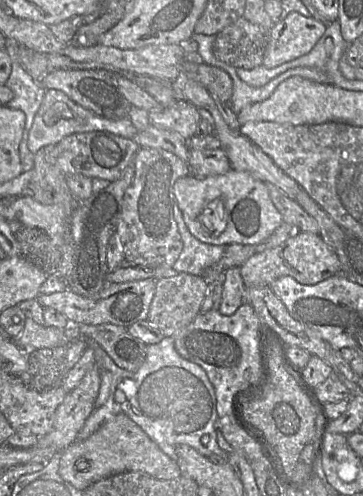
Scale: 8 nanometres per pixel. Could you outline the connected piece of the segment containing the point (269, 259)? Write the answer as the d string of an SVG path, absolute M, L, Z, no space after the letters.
M300 231L281 245L252 255L240 267L245 287L263 287L281 276L291 276L303 285L314 285L322 280L342 273L337 254L328 247L319 234Z

